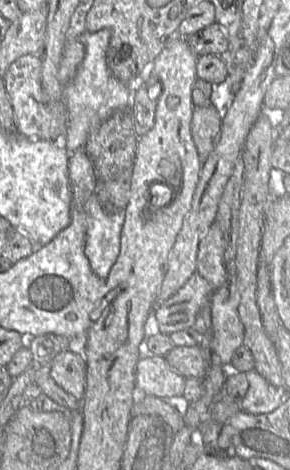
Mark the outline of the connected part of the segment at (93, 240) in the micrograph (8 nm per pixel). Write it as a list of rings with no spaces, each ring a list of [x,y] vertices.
[[[95,194],[85,203],[87,231],[84,253],[92,271],[105,280],[120,253],[124,212],[106,214]]]

